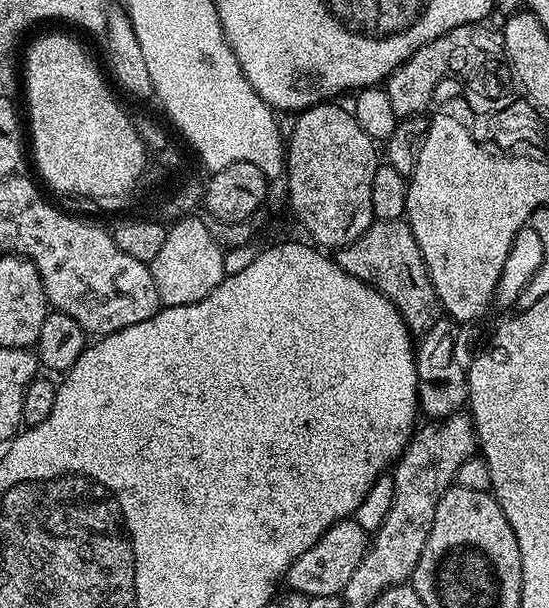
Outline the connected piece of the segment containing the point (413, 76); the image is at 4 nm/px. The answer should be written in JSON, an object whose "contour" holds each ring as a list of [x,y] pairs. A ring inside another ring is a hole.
{"contour":[[[483,24],[453,28],[437,40],[417,48],[417,52],[409,56],[409,60],[402,62],[387,77],[385,89],[389,101],[393,103],[393,112],[397,112],[399,119],[414,118],[424,113],[423,109],[435,98],[435,89],[439,85],[444,85],[443,66],[447,66],[447,58],[451,58],[451,50],[463,50],[463,46],[467,46],[467,38],[471,38],[471,42],[475,42],[475,46],[483,50],[483,46],[487,46],[487,29],[488,27]]]}

